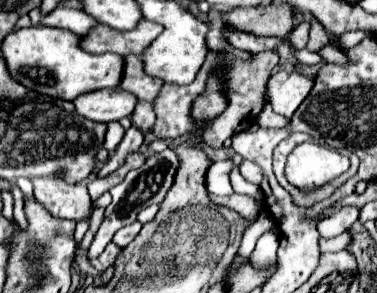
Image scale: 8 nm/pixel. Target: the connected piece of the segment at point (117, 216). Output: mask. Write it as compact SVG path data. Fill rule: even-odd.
M168 148L168 150L164 150L164 152L156 152L156 154L152 154L152 156L144 162L144 166L128 172L126 178L124 178L118 186L114 186L114 188L110 190L110 194L112 194L114 200L112 200L112 204L106 208L106 218L104 218L104 222L102 222L102 226L100 226L100 230L98 230L92 246L90 246L90 250L88 250L88 258L90 258L90 260L96 258L96 256L100 256L100 252L102 252L104 246L112 240L112 236L114 236L120 228L132 224L142 208L146 208L146 206L150 206L150 204L160 204L160 202L164 200L166 192L170 190L170 186L172 186L172 182L174 182L174 174L176 174L178 166L180 166L180 160L178 160L176 150Z

